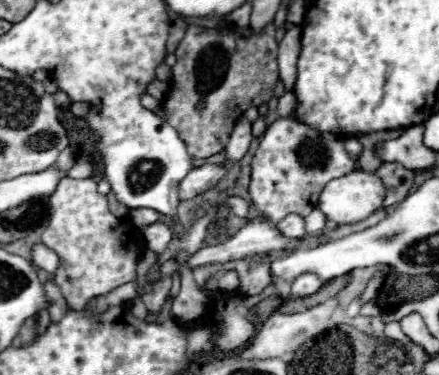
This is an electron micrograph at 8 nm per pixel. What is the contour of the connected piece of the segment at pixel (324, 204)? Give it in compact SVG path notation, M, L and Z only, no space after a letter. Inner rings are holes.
M352 170L350 174L330 180L326 184L326 188L320 194L318 200L318 208L324 212L324 216L328 220L334 220L336 224L354 224L360 222L364 218L368 218L374 210L382 208L382 200L384 200L384 184L382 180L372 172L364 172L364 170Z

